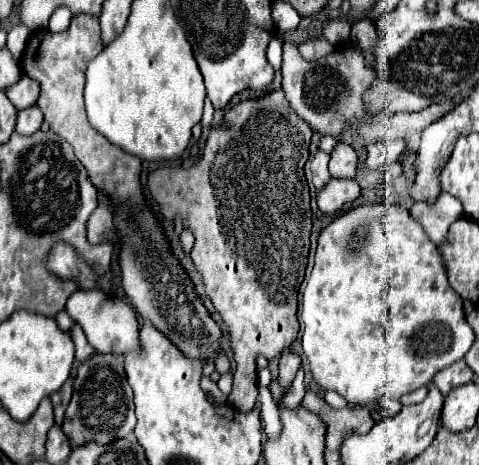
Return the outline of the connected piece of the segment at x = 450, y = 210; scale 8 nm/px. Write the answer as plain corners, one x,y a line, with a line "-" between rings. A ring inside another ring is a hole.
440,192
432,204
416,202
410,214
424,226
430,240
440,240
438,244
442,244
448,238
450,224
462,216
462,204
452,194

